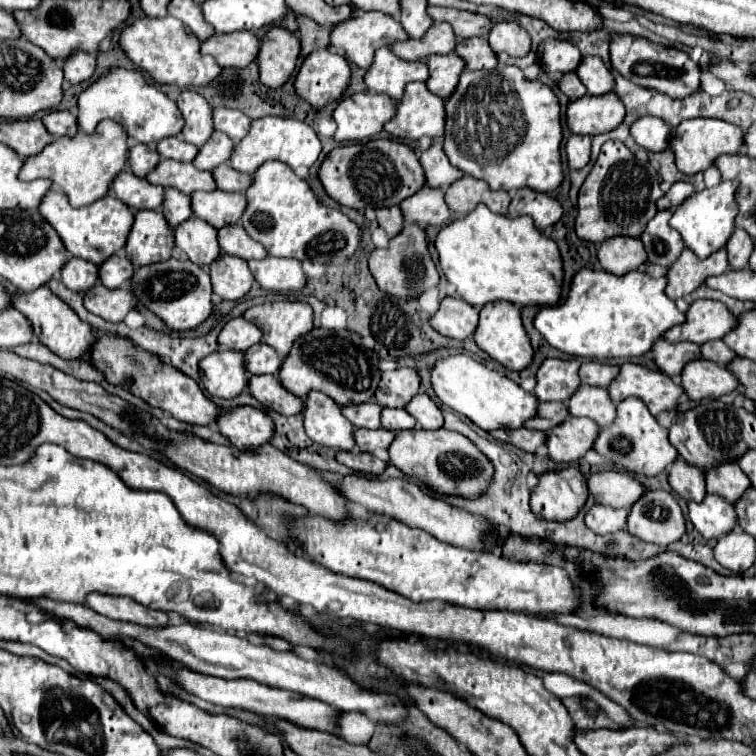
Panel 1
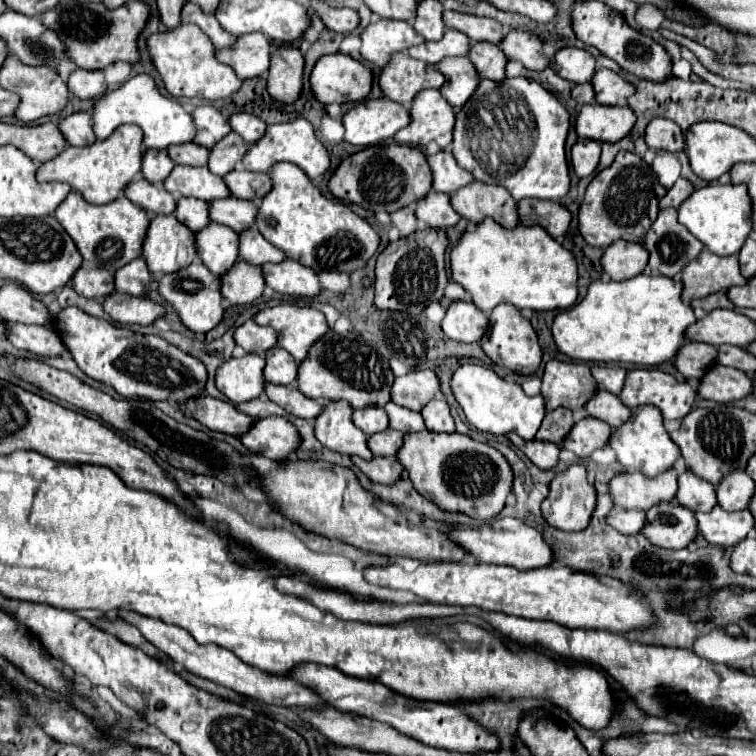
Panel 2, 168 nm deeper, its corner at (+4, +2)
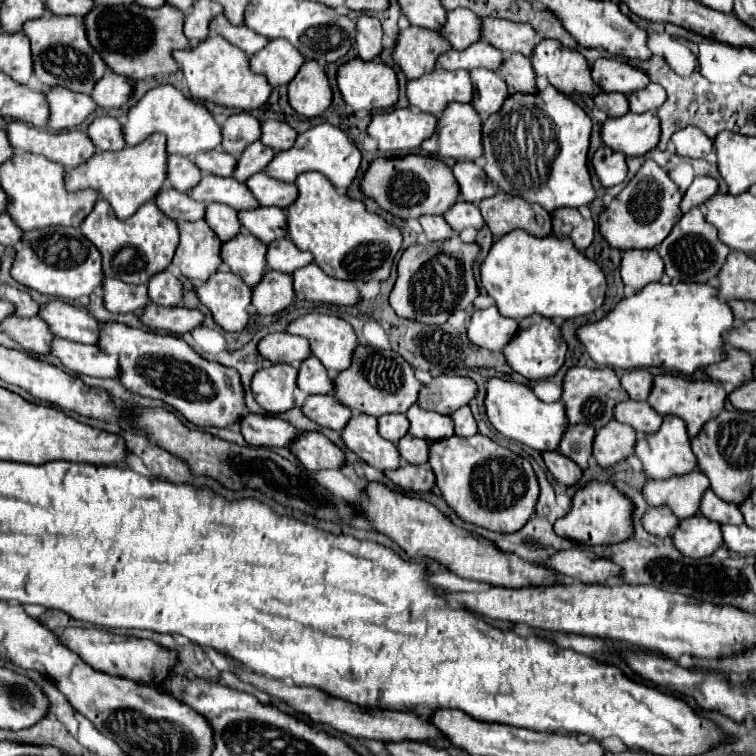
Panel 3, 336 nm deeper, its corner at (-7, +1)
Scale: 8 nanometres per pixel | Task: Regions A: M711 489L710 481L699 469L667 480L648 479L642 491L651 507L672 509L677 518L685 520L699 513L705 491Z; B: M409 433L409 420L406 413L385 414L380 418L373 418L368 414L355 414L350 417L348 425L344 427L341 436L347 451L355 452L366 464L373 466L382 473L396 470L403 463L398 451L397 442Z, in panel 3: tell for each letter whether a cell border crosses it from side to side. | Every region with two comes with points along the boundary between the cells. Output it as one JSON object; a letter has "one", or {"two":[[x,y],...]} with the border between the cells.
{"A":"one","B":{"two":[[378,419],[377,431],[386,439],[396,443]]}}

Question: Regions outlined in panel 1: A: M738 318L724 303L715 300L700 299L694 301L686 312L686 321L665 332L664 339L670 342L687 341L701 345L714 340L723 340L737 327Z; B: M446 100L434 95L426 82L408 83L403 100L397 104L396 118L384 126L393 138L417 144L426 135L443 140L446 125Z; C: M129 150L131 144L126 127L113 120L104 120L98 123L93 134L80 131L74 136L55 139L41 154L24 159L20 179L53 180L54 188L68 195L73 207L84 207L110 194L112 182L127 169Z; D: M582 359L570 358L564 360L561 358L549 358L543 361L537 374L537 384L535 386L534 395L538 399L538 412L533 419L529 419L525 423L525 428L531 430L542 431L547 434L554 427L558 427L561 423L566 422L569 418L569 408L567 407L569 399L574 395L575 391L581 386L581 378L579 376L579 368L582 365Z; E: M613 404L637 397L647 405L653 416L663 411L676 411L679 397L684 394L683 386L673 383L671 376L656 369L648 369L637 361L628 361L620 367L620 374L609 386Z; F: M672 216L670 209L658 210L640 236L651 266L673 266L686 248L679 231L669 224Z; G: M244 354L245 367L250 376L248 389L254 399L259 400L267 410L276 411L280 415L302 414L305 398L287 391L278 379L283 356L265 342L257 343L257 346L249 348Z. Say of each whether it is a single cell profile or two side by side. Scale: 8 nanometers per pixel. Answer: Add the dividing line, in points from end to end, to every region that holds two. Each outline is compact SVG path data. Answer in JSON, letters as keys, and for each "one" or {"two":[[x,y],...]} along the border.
{"A":"one","B":"one","C":"one","D":{"two":[[538,402],[553,401],[567,402]]},"E":"one","F":"one","G":{"two":[[250,376],[254,374],[275,374],[277,376]]}}

